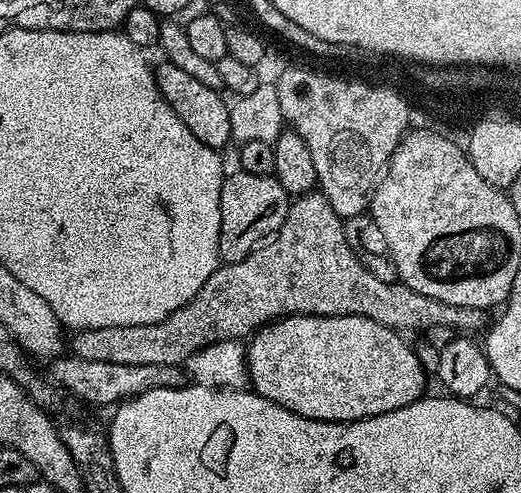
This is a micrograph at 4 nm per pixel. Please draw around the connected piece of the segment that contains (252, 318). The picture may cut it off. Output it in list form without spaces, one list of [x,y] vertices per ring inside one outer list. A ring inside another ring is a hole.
[[[315,190],[306,193],[304,196],[297,197],[291,203],[288,214],[284,218],[284,222],[279,226],[278,231],[265,241],[261,246],[255,248],[252,254],[248,254],[248,258],[244,258],[240,262],[232,262],[231,264],[222,264],[212,274],[212,278],[208,278],[208,282],[204,282],[204,286],[200,286],[197,292],[188,303],[180,310],[176,310],[168,318],[164,318],[155,324],[148,326],[104,326],[103,328],[83,328],[77,333],[78,336],[74,340],[73,355],[80,358],[88,358],[88,362],[117,362],[120,366],[182,366],[189,360],[193,352],[199,352],[204,346],[215,344],[221,340],[237,340],[249,338],[265,324],[271,324],[274,320],[283,320],[286,316],[363,316],[372,322],[380,322],[384,326],[394,329],[399,334],[407,334],[406,332],[414,332],[417,328],[455,328],[453,331],[458,334],[478,334],[487,327],[487,313],[481,308],[473,308],[472,306],[452,306],[448,302],[440,302],[436,298],[428,298],[428,294],[420,294],[416,290],[412,290],[401,282],[389,284],[388,282],[380,282],[380,278],[376,278],[376,274],[372,274],[372,270],[368,270],[368,266],[364,266],[361,255],[356,251],[355,245],[348,237],[346,237],[346,225],[343,217],[336,214],[336,210],[332,210],[332,206],[328,202],[328,198],[322,195],[321,191]]]

